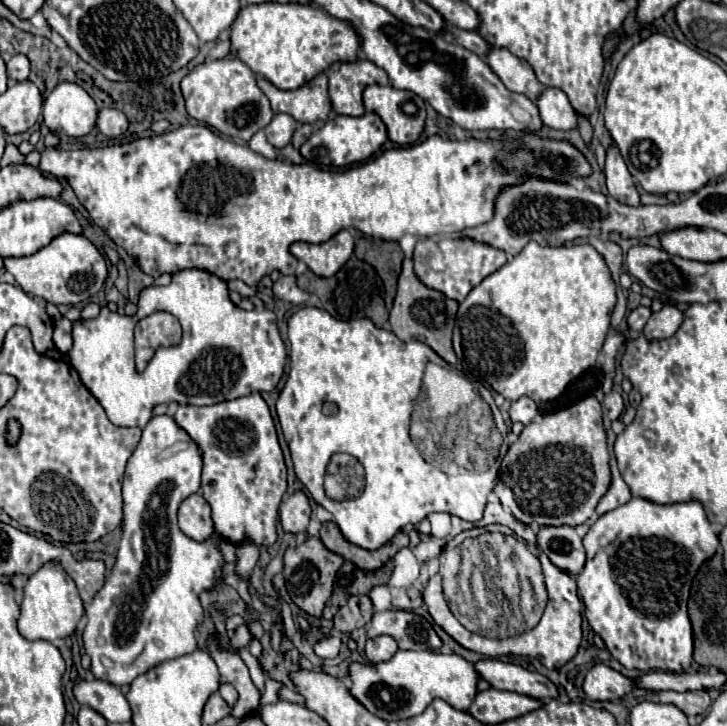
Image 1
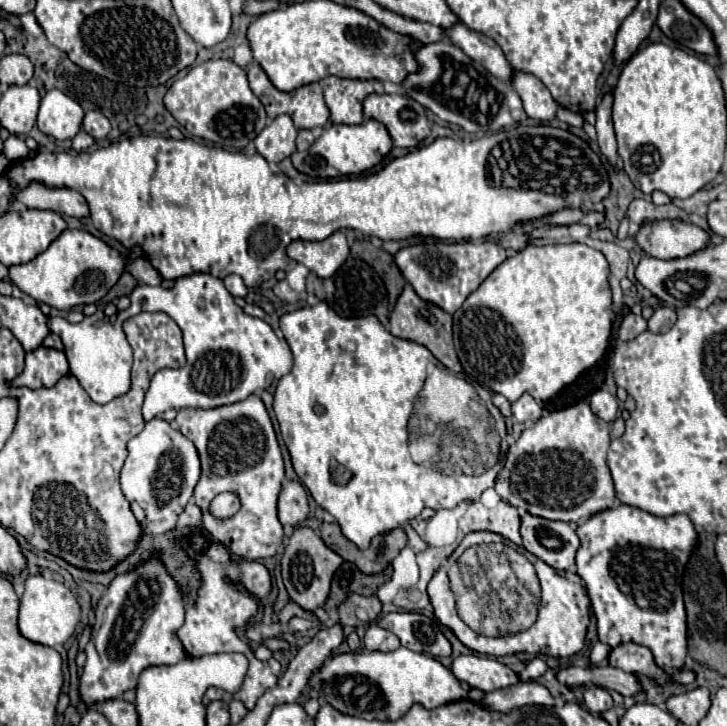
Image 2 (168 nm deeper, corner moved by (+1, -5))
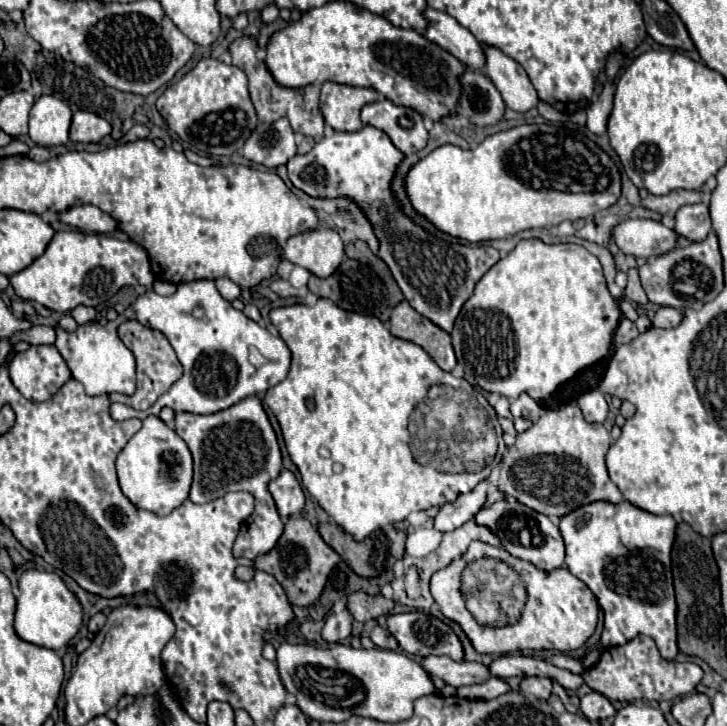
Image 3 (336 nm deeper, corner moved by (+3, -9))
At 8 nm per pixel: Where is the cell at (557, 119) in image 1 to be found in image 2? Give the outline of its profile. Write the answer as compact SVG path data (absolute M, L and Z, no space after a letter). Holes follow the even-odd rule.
M513 70L511 86L521 96L523 108L529 118L539 120L539 122L547 122L547 120L555 118L557 102L553 100L553 96L547 92L547 88L543 86L543 82L539 78L535 78L527 72Z

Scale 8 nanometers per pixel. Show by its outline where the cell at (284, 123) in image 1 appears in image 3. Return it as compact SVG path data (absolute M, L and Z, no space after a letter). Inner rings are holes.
M279 118L273 124L257 124L243 146L243 156L265 168L287 164L295 156L295 136L289 120Z

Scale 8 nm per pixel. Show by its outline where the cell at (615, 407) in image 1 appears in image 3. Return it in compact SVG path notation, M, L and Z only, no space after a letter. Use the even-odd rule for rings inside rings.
M600 390L588 391L577 402L579 402L579 408L581 408L585 420L597 422L597 424L605 422L607 414L609 414L609 404L607 404L607 400L605 400L605 396Z

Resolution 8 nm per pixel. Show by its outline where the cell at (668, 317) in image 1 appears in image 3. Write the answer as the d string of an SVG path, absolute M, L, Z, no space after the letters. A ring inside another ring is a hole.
M659 308L653 318L653 326L657 328L673 328L681 322L681 312L675 308Z

